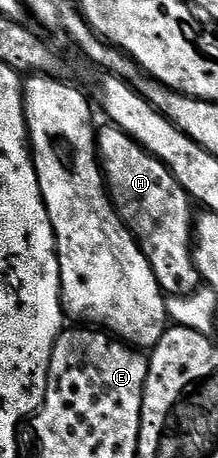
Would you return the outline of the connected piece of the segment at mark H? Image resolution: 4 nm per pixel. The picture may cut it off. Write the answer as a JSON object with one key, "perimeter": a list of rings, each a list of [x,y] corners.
{"perimeter":[[[106,126],[97,131],[97,154],[115,212],[145,253],[164,292],[173,296],[194,291],[201,280],[193,254],[192,200],[165,164],[153,158],[140,143],[134,143],[119,127]]]}

